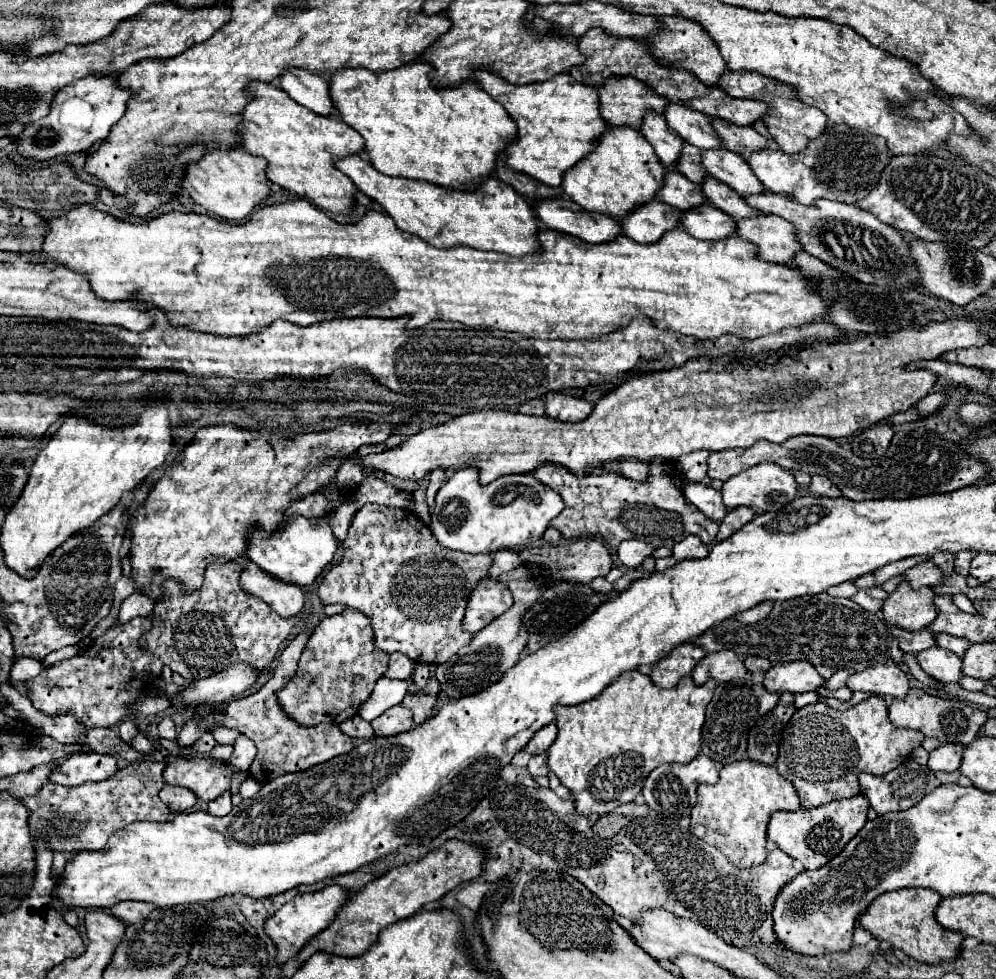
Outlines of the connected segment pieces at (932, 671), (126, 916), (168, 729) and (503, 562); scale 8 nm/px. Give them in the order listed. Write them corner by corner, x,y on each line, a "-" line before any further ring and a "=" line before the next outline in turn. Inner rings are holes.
930,647
926,651
920,651
916,657
920,667
934,679
954,681
954,683
962,679
962,659
952,651
=
120,901
112,907
112,915
118,915
120,921
124,921
126,925
130,923
138,923
142,919
146,919
146,915
150,915
156,907
152,903
142,903
142,901
=
164,717
160,723
158,723
158,735
162,739
176,739
176,723
170,719
170,717
=
502,549
502,551
496,551
496,553
490,553
492,555
492,567
490,567
490,577
492,579
498,579
498,575
514,569
520,565
520,557
514,553
514,551
508,551
508,549

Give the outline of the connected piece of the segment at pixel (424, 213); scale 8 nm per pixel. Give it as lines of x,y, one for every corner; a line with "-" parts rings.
356,153
336,161
334,165
346,173
362,193
378,201
400,229
418,235
434,247
448,249
456,245
468,245
510,257
524,257
538,251
538,223
530,203
516,195
516,191
500,179
484,179
476,191
458,191
428,181
388,177
376,171
366,159

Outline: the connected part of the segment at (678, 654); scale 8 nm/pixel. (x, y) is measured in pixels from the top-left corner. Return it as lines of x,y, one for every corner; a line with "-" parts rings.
684,643
684,647
672,651
668,659
662,659
658,665
654,665
650,677
658,687
670,689
680,681
680,677
688,675
704,655
706,651
702,647
696,647
694,643

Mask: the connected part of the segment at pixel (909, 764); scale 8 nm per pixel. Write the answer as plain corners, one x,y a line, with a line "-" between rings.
912,759
904,761
900,767
892,769
890,773
882,775
882,777
870,775
870,773
860,773
858,779
860,779
862,793
868,797
870,807
872,807
878,815
892,813
892,811
906,811
906,809
910,809
912,805
916,805
926,793
930,793
930,791
938,785
938,779
936,779
934,771
932,771
928,765
918,765
918,763
912,761

